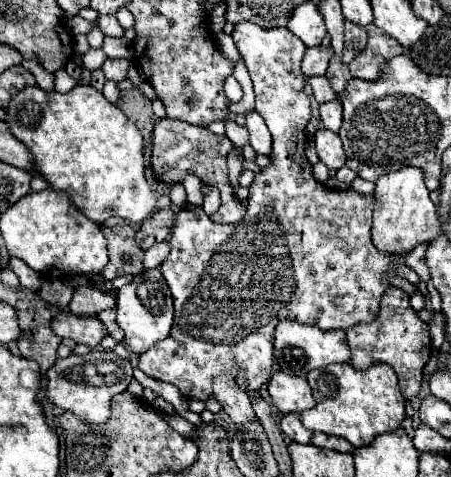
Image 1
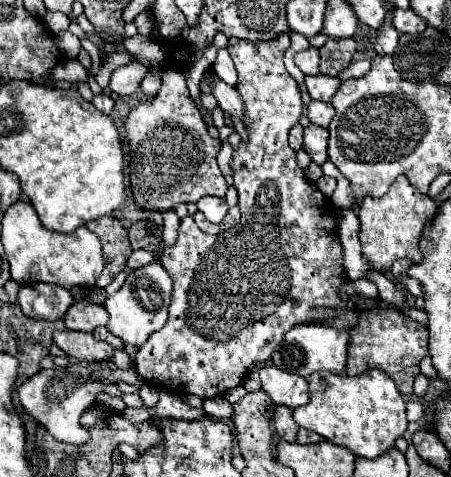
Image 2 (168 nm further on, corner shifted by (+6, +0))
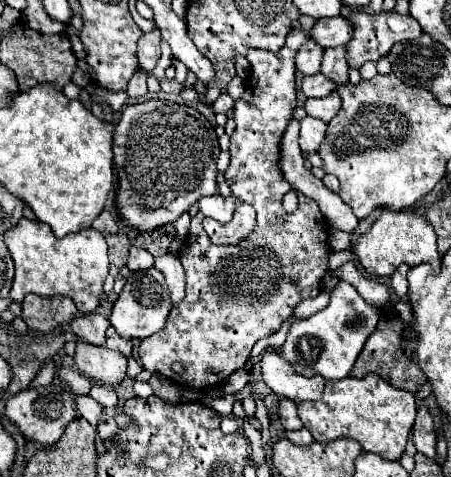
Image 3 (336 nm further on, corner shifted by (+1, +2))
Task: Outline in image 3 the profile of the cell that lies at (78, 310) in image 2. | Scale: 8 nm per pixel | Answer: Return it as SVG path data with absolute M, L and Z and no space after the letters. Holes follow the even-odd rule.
M83 313L71 321L71 331L87 343L103 345L105 331L109 327L109 319L101 313Z

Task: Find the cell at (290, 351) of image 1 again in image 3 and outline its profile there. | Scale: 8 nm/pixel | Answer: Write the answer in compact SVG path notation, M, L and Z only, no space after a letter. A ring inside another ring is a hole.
M339 281L331 293L331 301L323 311L307 319L299 319L291 325L287 341L281 347L281 357L291 365L301 365L313 369L323 379L343 379L351 373L355 359L359 357L367 337L373 333L381 311L371 307L359 297L353 285Z

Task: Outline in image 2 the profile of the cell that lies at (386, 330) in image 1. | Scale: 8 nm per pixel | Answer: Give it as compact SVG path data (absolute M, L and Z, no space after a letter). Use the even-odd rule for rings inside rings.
M380 305L370 311L360 311L358 325L352 329L350 335L352 339L348 347L346 375L352 377L368 369L382 369L394 379L402 395L412 393L414 379L416 375L420 375L420 361L428 353L428 329L422 323L396 311L394 307Z

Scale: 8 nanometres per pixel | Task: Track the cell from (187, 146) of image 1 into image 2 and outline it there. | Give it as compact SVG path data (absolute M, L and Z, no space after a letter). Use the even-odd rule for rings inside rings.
M178 67L162 73L158 95L138 103L124 117L124 127L128 139L144 139L140 147L130 147L130 189L138 209L170 211L178 203L192 203L204 195L226 195L228 185L216 163L220 139L210 137Z

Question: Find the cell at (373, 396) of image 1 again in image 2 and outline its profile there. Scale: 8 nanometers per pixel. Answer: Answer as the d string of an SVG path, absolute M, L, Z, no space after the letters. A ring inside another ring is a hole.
M370 369L358 377L320 371L312 375L308 383L310 403L294 409L294 421L330 443L348 447L354 455L380 457L394 447L396 439L400 439L408 427L406 401L402 399L394 381L380 369Z

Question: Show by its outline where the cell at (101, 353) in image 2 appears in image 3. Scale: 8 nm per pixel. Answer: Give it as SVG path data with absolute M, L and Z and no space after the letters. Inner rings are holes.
M77 341L73 359L79 371L109 387L121 383L127 371L127 359L119 351L103 345L89 345L87 341Z

